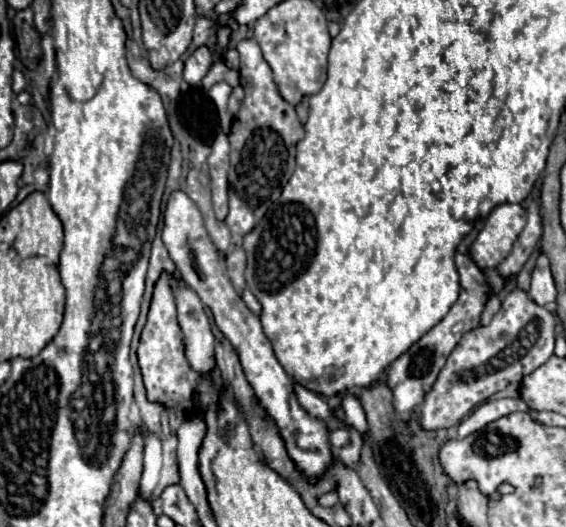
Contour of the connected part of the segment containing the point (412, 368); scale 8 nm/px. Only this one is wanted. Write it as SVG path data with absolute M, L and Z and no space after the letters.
M457 253L455 265L457 265L457 271L461 275L461 293L459 293L457 303L449 309L449 313L431 331L427 331L415 345L409 347L409 351L405 351L401 357L397 357L387 369L387 385L393 391L393 407L395 407L395 413L403 425L409 423L413 409L417 405L421 405L425 395L431 391L433 383L439 377L439 371L443 369L449 353L455 349L455 345L459 343L463 333L467 333L479 325L481 311L485 307L485 301L491 295L491 289L485 281L483 271L475 265L475 261L469 255Z

